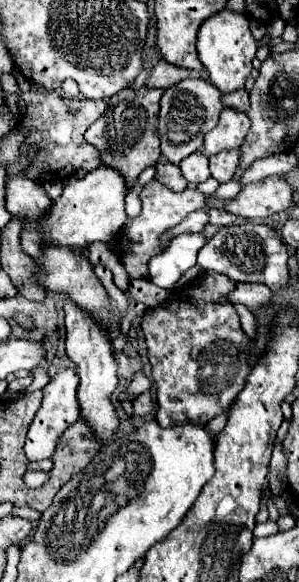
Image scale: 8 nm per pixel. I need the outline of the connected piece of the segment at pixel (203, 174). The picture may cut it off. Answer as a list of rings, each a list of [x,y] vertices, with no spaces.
[[[197,150],[191,156],[187,156],[185,160],[181,160],[179,168],[181,168],[183,176],[189,180],[189,184],[205,182],[211,176],[211,172],[209,172],[209,158],[201,150]]]

